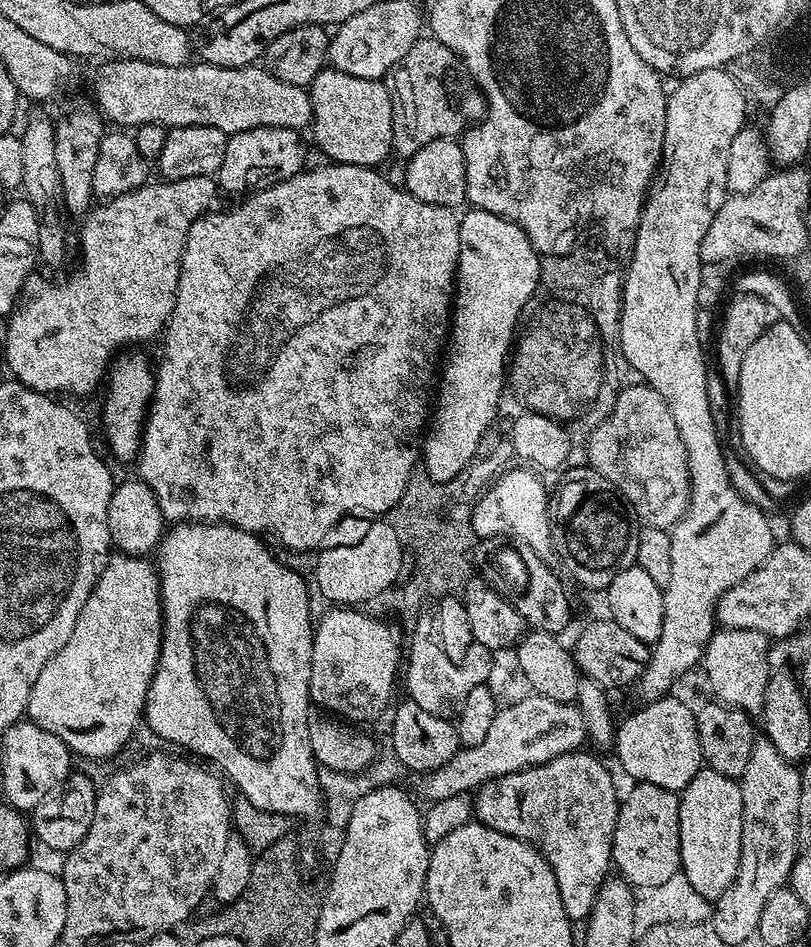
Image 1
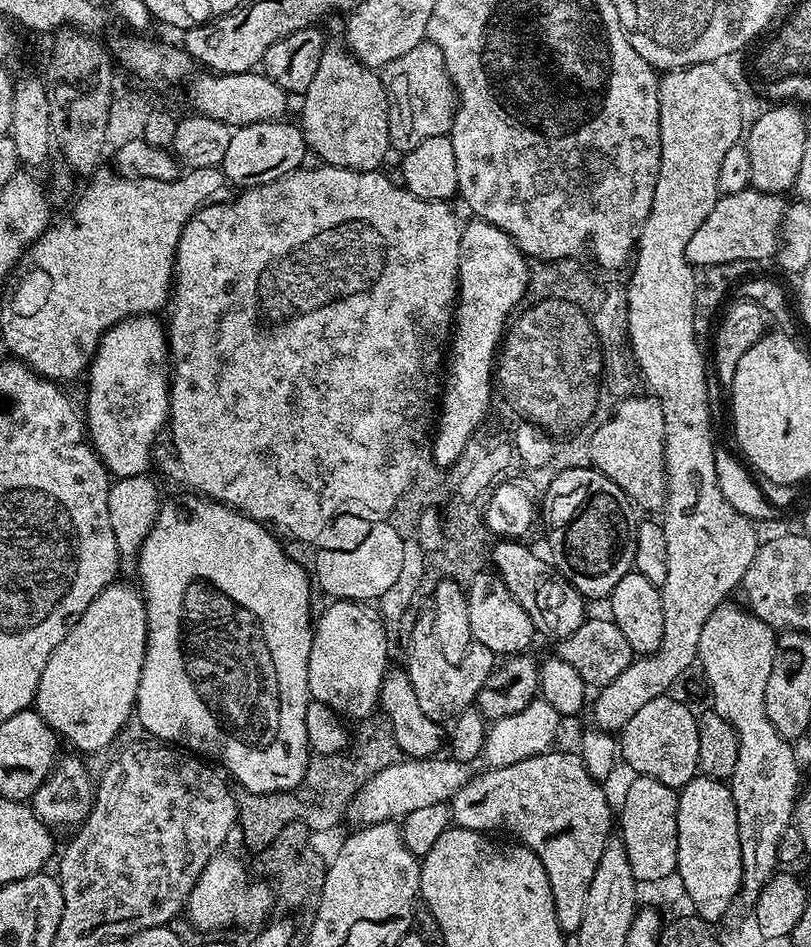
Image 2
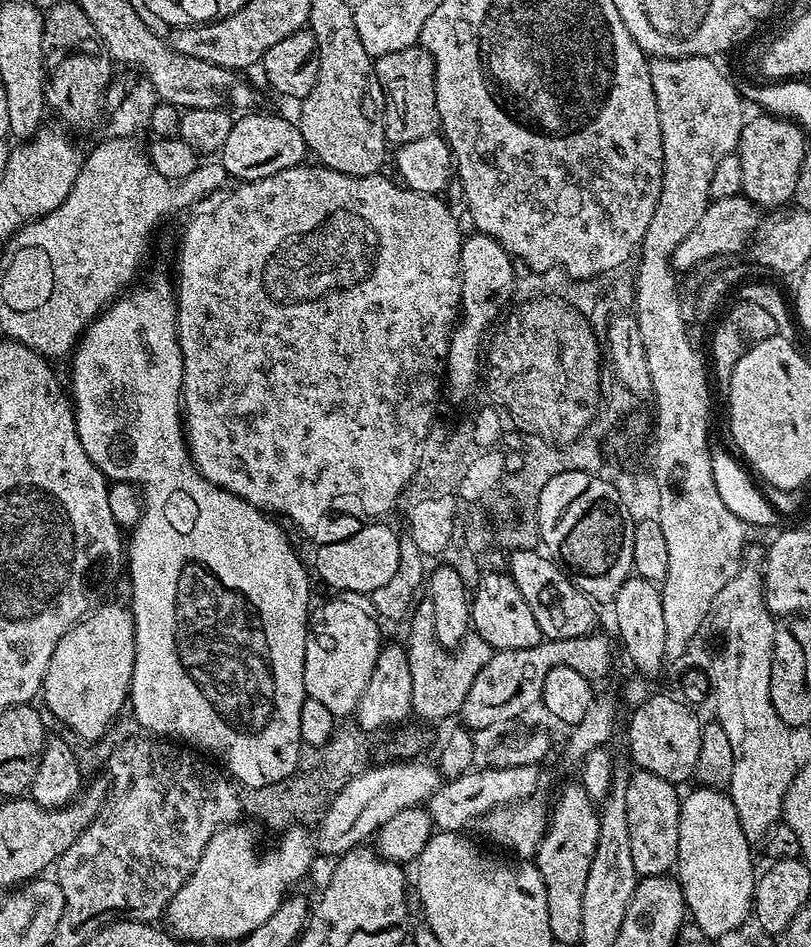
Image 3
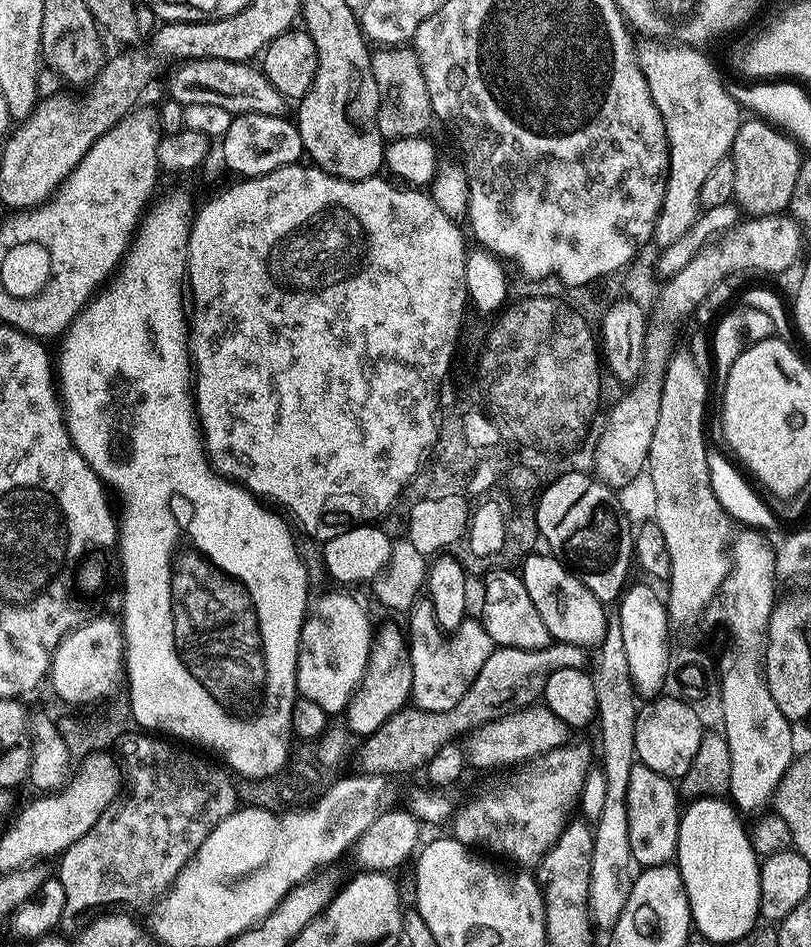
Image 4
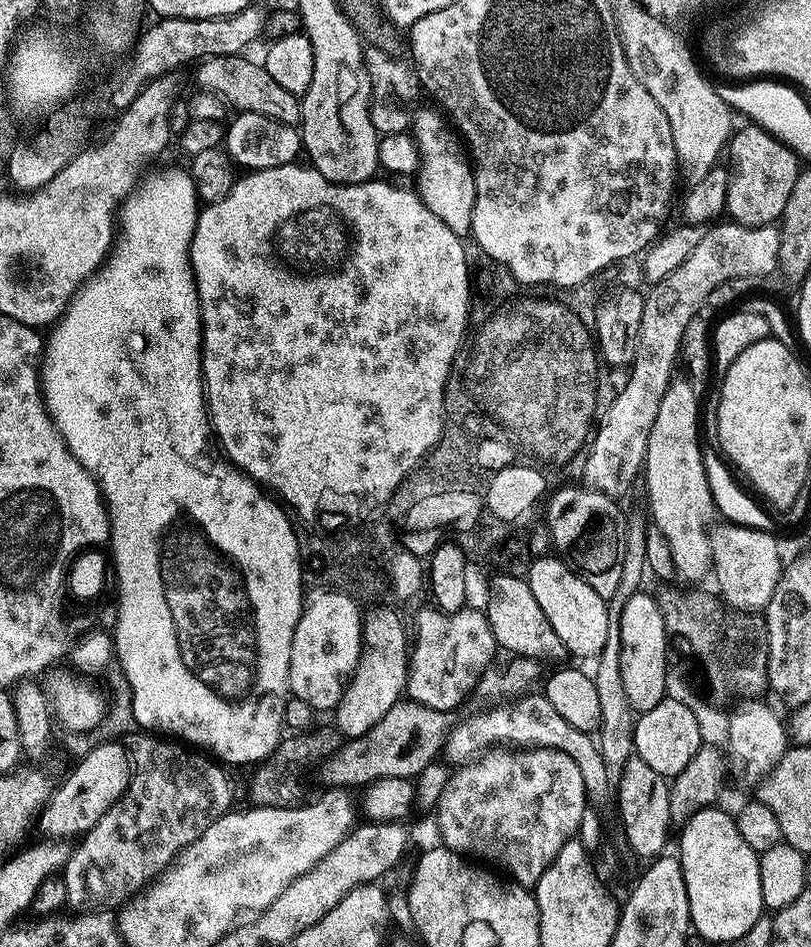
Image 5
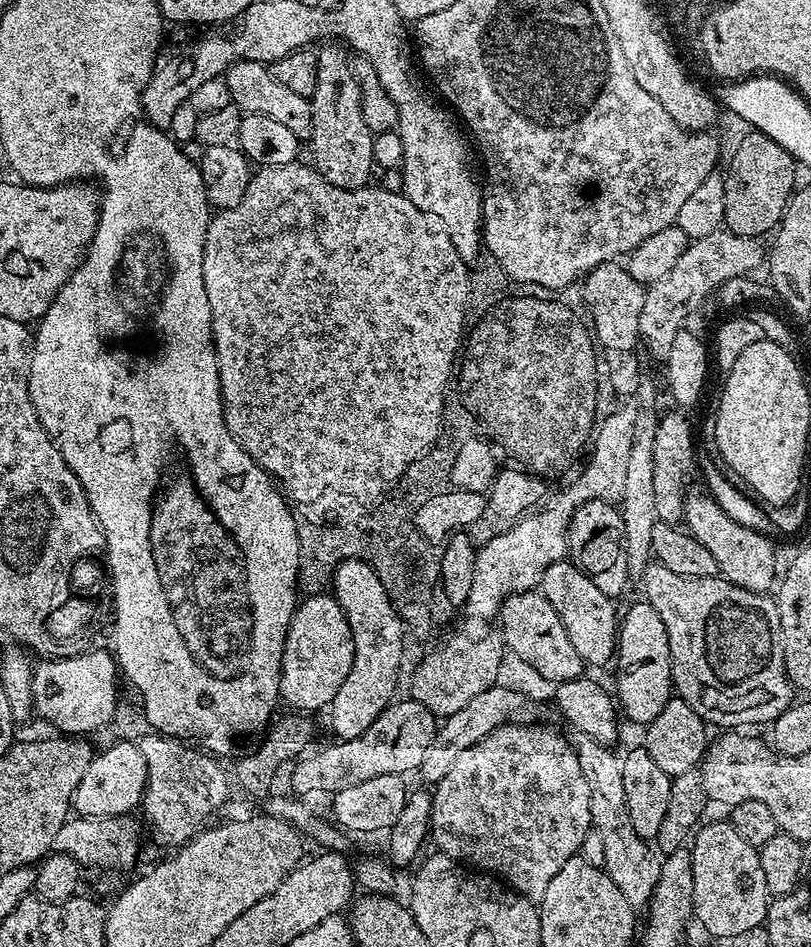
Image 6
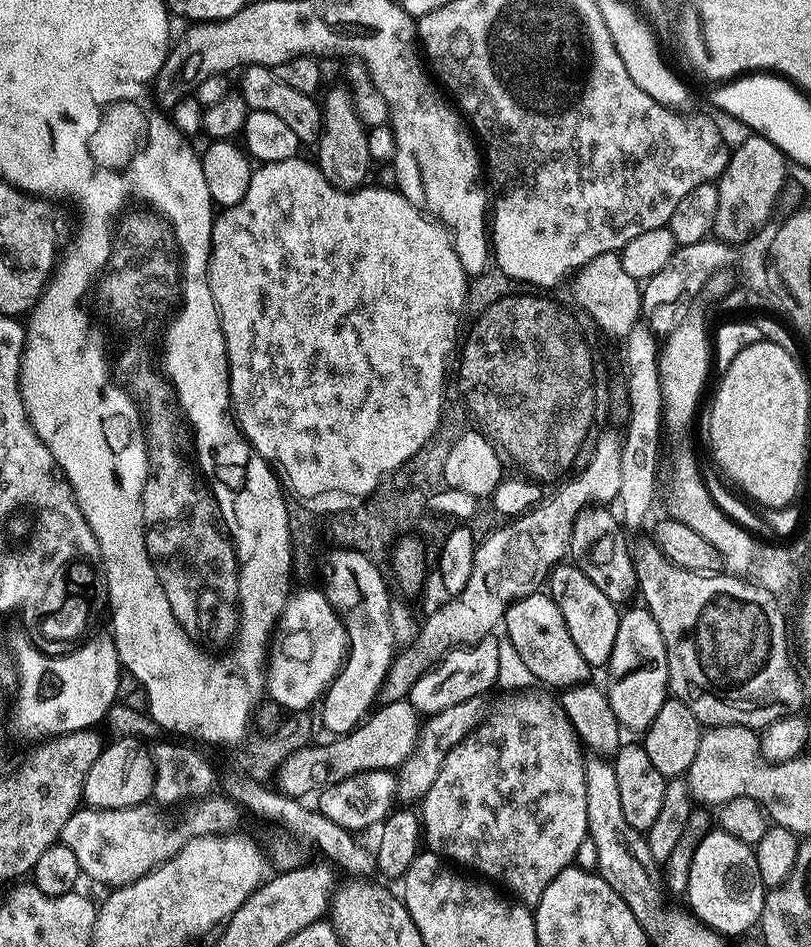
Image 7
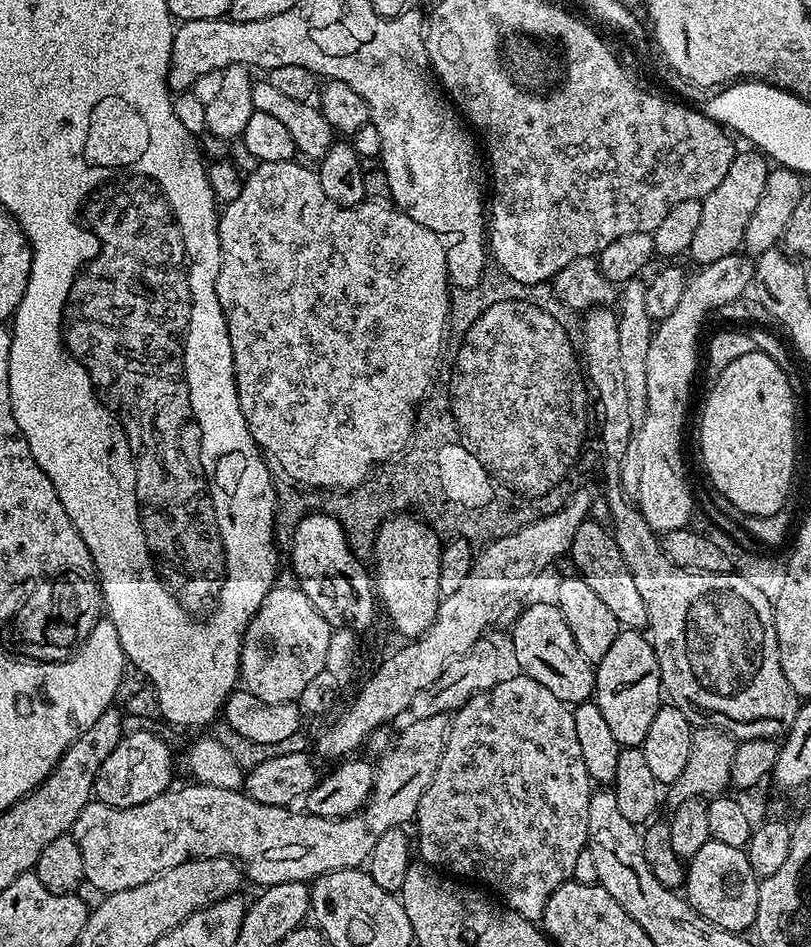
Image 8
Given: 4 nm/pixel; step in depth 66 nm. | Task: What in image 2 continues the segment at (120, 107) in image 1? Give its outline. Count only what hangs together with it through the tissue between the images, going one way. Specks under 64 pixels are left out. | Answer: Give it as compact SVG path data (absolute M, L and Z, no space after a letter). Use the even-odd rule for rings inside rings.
M263 71L200 75L193 75L187 85L189 86L188 100L192 103L193 113L209 116L229 126L239 126L279 120L288 108L289 93L284 92L282 86L278 86L270 77L264 75Z

